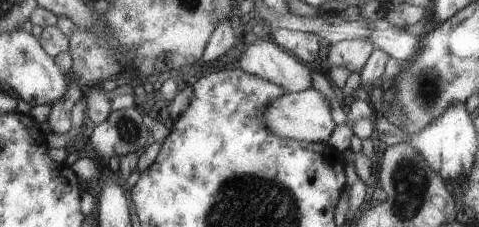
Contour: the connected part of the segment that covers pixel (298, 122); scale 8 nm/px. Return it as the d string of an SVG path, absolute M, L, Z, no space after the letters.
M313 88L301 92L288 92L274 98L265 109L265 119L269 130L277 136L316 143L327 143L337 126L326 97Z

